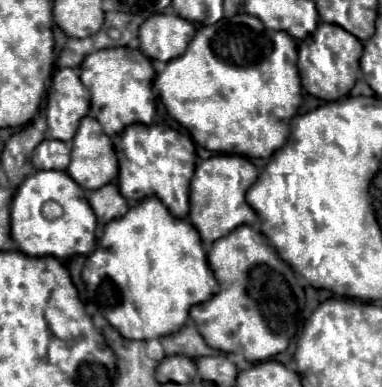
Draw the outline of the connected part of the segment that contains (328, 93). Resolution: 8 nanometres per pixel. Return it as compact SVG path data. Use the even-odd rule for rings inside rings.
M319 22L317 30L311 36L307 36L303 42L299 42L297 68L299 68L303 88L311 96L325 102L341 100L343 96L349 94L349 90L353 88L359 76L361 52L363 52L363 44L353 34L349 34L341 26Z

